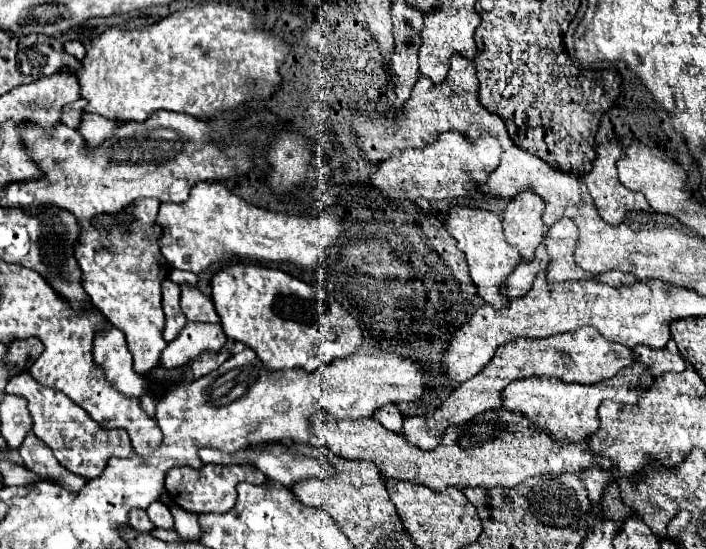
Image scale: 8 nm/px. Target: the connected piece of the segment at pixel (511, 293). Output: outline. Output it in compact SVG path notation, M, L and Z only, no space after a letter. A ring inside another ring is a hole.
M540 245L540 247L536 249L534 261L530 261L530 263L520 263L520 265L510 273L510 277L506 277L506 281L504 281L502 289L500 289L502 297L506 297L506 299L516 299L516 297L526 295L526 291L530 291L530 287L532 287L534 277L542 271L542 263L544 263L544 267L548 265L548 255L546 255L544 245Z

